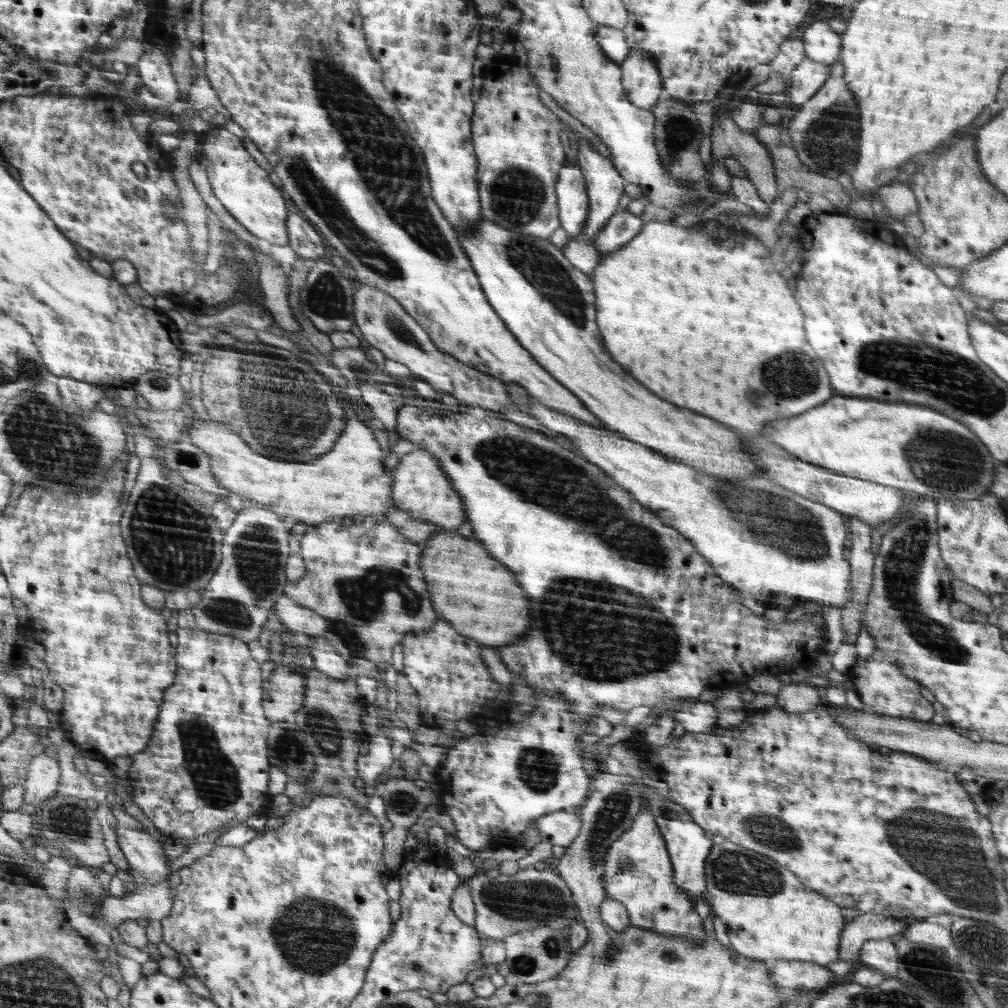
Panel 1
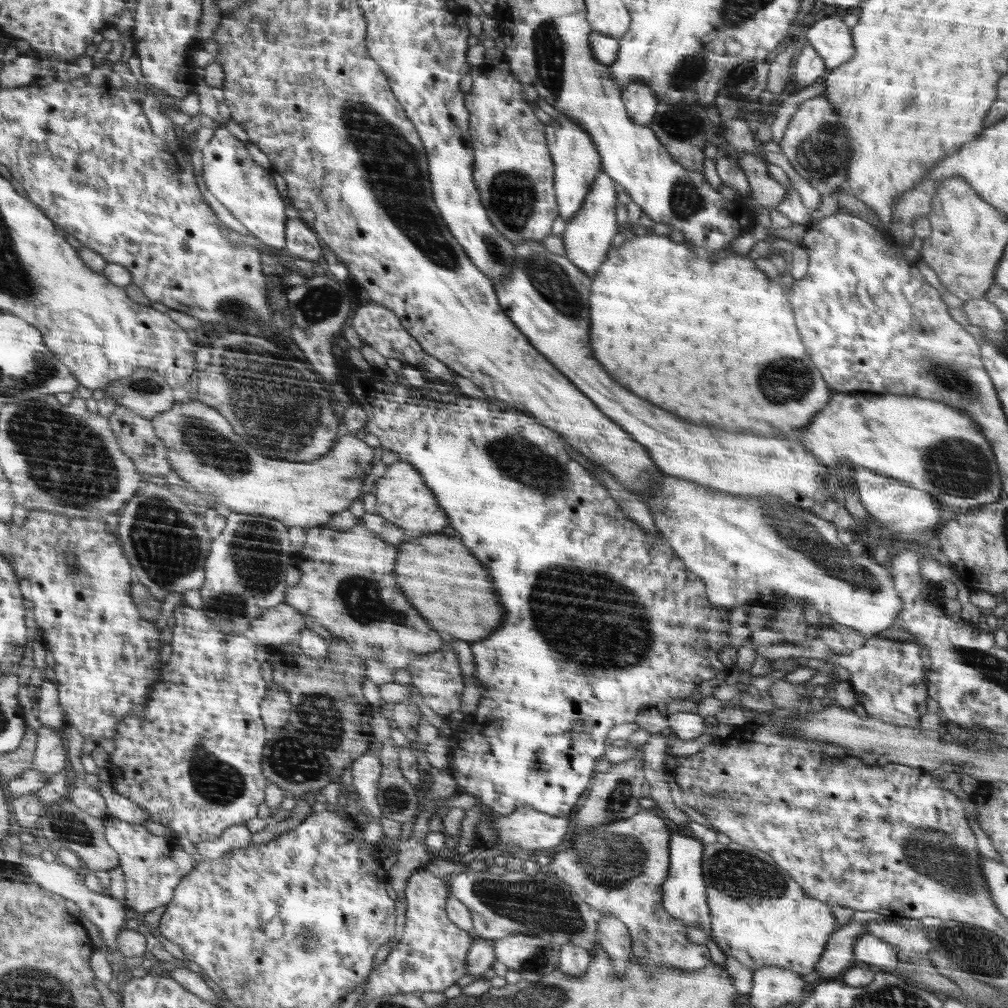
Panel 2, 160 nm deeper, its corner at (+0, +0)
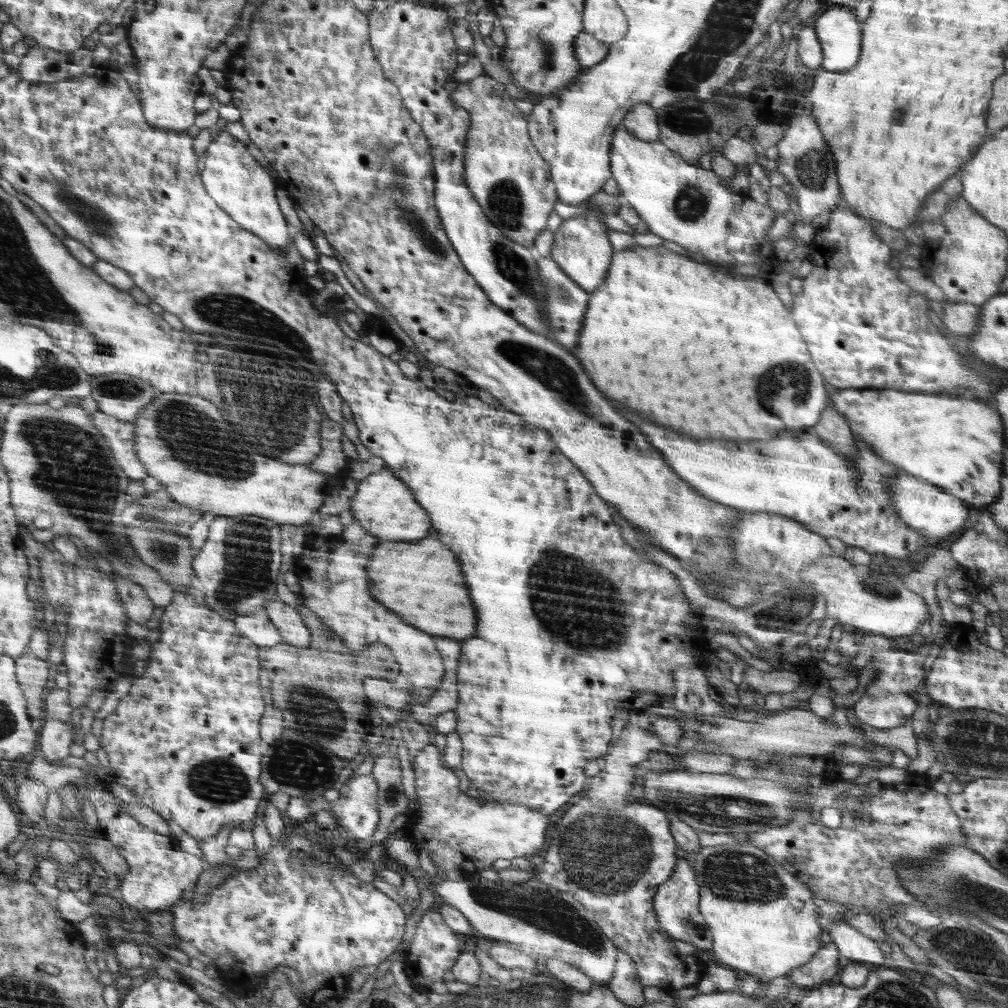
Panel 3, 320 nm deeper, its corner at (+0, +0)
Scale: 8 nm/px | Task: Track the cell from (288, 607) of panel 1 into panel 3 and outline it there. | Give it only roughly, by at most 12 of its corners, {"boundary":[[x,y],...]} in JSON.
{"boundary":[[267,612],[234,617],[240,634],[258,647],[283,642]]}

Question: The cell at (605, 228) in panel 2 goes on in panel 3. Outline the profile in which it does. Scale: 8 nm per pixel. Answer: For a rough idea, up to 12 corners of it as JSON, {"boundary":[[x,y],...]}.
{"boundary":[[599,210],[563,220],[550,257],[582,290],[607,278],[615,251]]}

